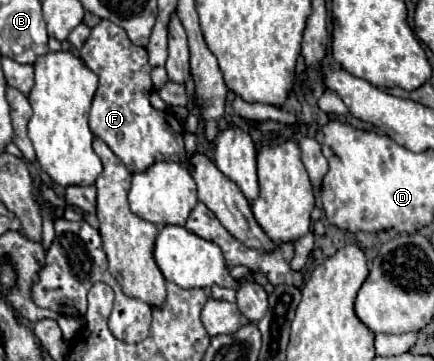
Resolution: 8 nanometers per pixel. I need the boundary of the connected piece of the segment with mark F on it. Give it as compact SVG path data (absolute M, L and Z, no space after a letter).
M100 20L82 46L80 58L100 78L90 108L90 130L110 146L110 150L128 166L130 172L140 172L156 160L184 160L182 124L176 118L174 124L170 124L170 116L166 112L154 110L150 104L154 86L146 48L132 44L124 28L110 20Z

